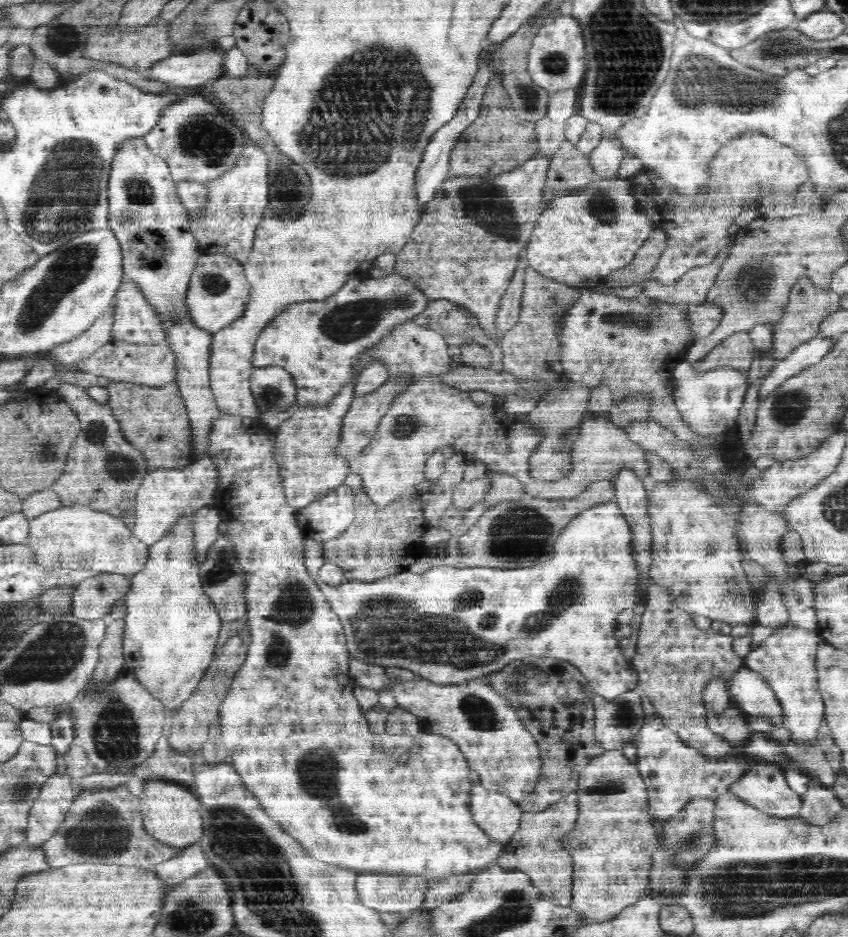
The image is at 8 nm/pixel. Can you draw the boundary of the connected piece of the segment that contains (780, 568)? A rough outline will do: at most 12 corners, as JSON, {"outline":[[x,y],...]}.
{"outline":[[743,510],[747,558],[776,583],[790,626],[816,632],[813,583],[784,559],[784,514]]}

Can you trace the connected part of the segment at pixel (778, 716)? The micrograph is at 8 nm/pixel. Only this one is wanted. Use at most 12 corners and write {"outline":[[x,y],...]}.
{"outline":[[743,667],[726,682],[745,716],[782,725],[782,707],[760,676]]}

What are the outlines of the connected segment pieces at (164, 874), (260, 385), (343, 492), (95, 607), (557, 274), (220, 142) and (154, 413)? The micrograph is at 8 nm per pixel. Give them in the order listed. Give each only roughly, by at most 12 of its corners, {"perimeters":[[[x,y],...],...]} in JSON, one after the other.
{"perimeters":[[[200,843],[155,866],[169,888],[210,864]],[[280,366],[253,367],[259,416],[292,410],[294,377]],[[342,484],[297,509],[304,536],[324,543],[355,519],[355,493]],[[97,573],[76,585],[72,612],[100,618],[132,574]],[[624,181],[544,203],[529,267],[590,290],[654,229]],[[207,92],[165,108],[143,139],[177,185],[206,185],[250,143]],[[112,381],[107,403],[151,469],[190,465],[175,381]]]}

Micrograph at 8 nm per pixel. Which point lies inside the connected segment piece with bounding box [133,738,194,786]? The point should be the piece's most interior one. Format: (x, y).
(166, 764)

